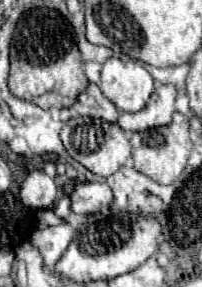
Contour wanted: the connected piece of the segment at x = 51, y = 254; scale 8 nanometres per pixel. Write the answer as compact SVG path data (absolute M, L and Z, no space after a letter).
M60 223L54 227L38 229L30 241L32 241L32 245L36 245L40 249L42 257L44 257L44 265L48 269L54 269L56 261L64 255L72 237L74 237L74 229L68 223Z

